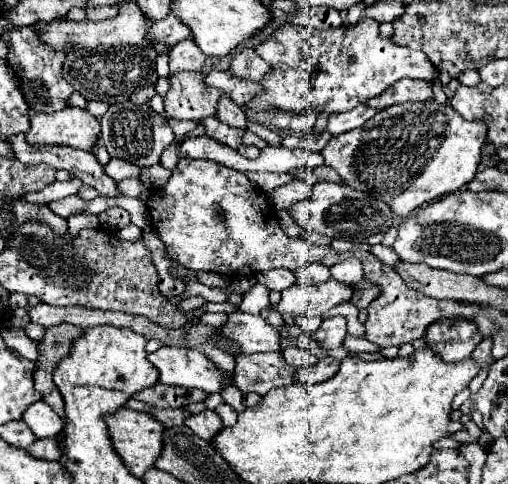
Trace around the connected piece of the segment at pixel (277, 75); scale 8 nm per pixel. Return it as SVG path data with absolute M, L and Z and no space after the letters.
M361 17L357 25L339 29L283 25L259 43L255 53L271 65L271 71L261 81L263 91L245 105L253 113L343 113L377 97L403 77L417 77L431 83L439 75L439 69L423 51L399 47L391 39L381 37L377 21L371 21L371 17Z

